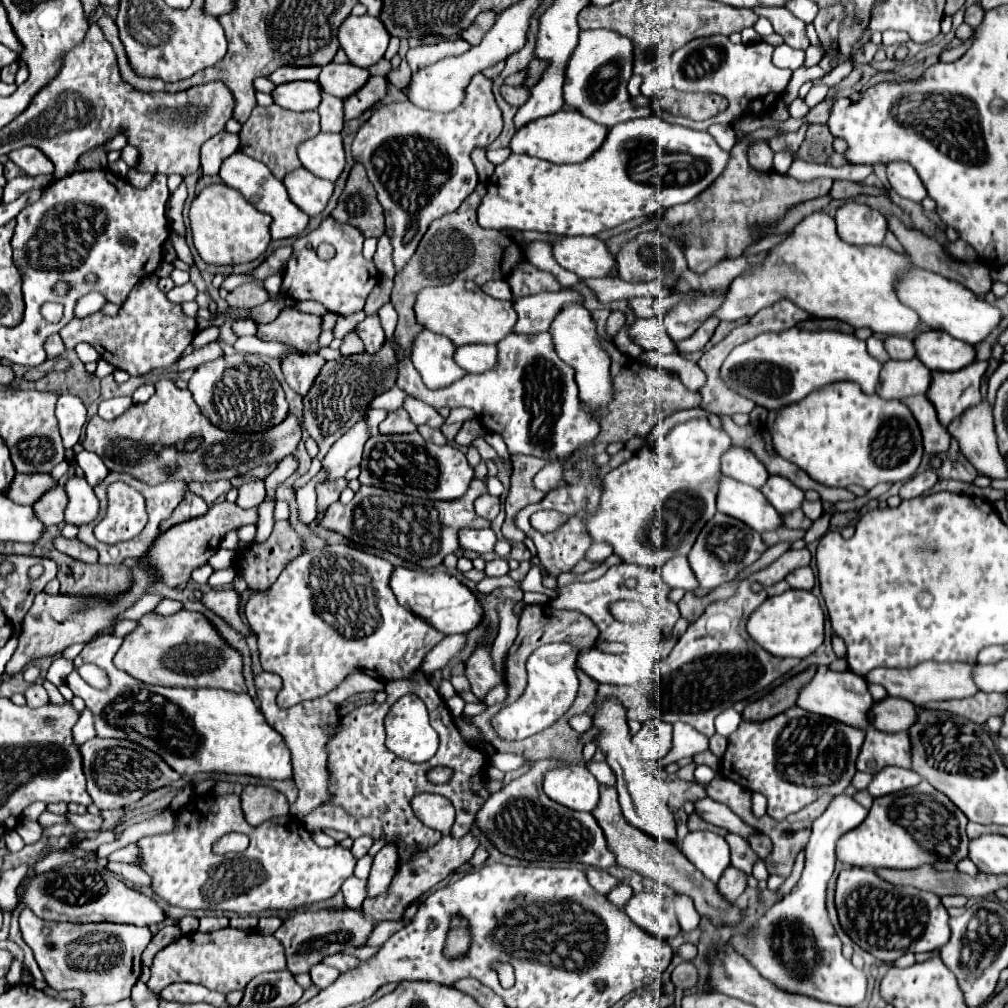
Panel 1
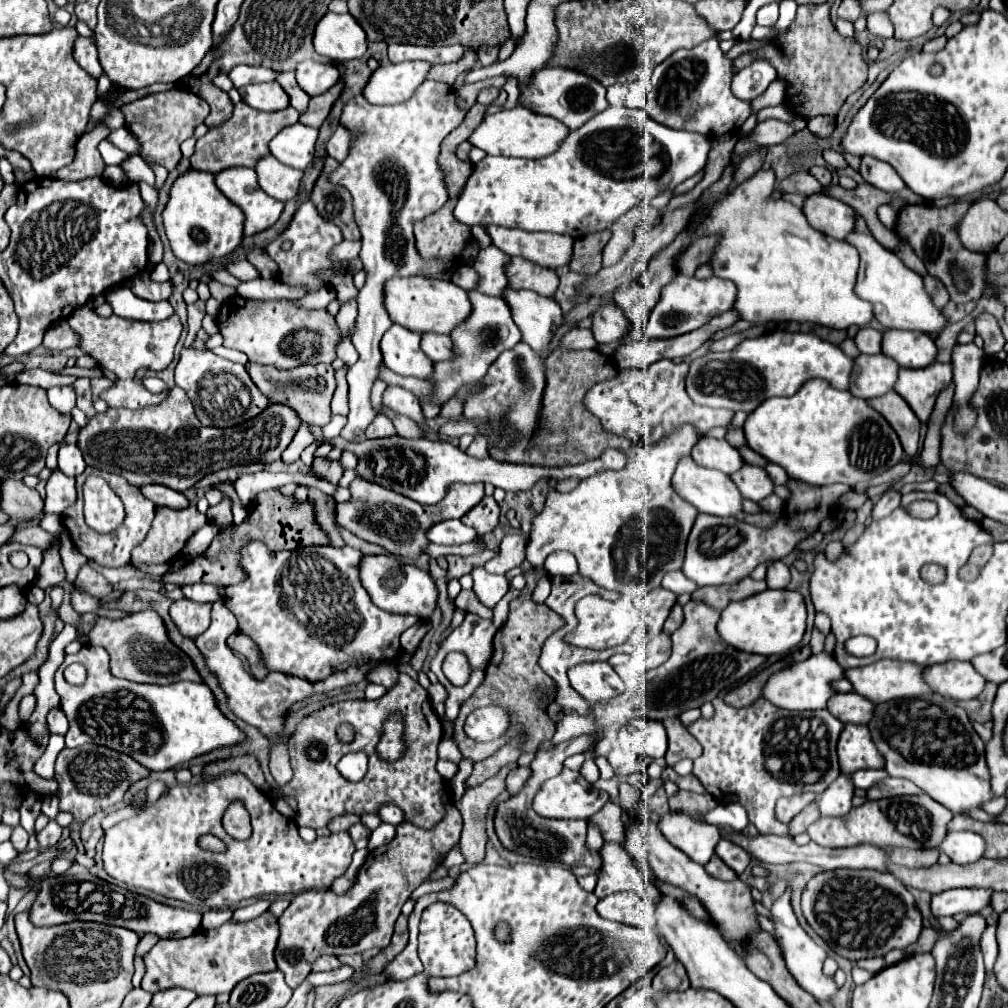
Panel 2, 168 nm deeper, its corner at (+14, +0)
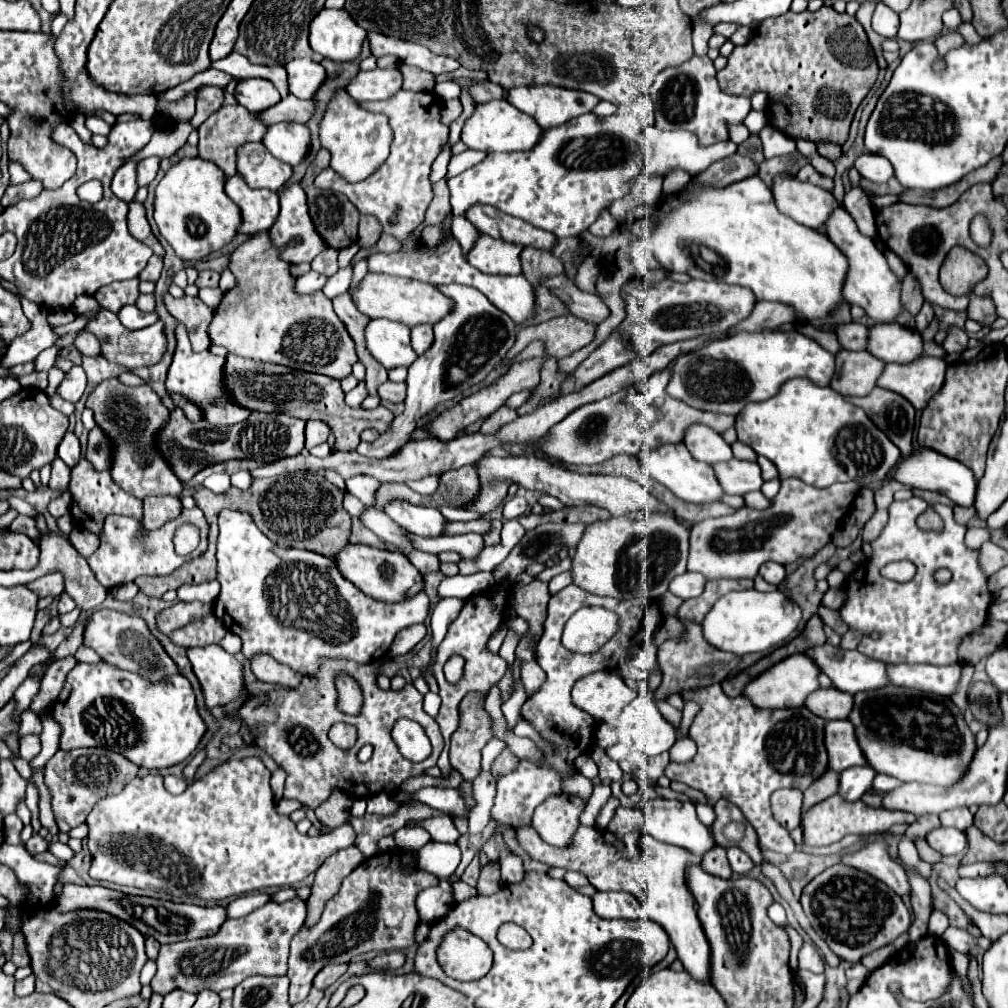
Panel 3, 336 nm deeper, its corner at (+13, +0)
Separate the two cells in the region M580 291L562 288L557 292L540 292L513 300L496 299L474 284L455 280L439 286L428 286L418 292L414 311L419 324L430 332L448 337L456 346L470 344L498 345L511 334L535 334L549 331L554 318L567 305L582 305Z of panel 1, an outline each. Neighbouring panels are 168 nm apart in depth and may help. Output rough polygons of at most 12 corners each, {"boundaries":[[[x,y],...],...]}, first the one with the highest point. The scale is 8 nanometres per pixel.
{"boundaries":[[[455,280],[421,289],[423,328],[456,346],[498,345],[513,300]],[[562,288],[513,298],[513,334],[549,331],[567,305],[580,291]]]}

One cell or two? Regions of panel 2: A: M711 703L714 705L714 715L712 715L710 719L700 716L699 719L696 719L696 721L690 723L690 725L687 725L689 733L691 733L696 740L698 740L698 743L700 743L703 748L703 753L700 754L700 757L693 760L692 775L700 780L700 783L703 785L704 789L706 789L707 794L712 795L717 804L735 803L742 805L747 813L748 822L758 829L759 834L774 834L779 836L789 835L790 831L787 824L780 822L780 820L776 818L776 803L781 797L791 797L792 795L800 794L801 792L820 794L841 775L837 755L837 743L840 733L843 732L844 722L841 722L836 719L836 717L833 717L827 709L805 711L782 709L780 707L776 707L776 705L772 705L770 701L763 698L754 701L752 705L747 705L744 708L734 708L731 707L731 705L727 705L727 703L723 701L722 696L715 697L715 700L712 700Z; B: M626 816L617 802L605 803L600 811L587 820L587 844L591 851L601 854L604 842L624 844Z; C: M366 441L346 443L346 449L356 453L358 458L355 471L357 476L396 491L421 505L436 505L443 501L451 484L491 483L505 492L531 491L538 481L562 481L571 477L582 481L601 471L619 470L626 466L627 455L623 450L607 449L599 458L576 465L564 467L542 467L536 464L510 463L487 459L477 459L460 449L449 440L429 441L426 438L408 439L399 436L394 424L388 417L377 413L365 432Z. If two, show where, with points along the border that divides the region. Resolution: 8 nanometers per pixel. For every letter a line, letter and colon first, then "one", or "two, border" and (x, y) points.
A: one
B: two, border (588, 820), (599, 828), (605, 841)
C: two, border (396, 434), (380, 438), (366, 438)

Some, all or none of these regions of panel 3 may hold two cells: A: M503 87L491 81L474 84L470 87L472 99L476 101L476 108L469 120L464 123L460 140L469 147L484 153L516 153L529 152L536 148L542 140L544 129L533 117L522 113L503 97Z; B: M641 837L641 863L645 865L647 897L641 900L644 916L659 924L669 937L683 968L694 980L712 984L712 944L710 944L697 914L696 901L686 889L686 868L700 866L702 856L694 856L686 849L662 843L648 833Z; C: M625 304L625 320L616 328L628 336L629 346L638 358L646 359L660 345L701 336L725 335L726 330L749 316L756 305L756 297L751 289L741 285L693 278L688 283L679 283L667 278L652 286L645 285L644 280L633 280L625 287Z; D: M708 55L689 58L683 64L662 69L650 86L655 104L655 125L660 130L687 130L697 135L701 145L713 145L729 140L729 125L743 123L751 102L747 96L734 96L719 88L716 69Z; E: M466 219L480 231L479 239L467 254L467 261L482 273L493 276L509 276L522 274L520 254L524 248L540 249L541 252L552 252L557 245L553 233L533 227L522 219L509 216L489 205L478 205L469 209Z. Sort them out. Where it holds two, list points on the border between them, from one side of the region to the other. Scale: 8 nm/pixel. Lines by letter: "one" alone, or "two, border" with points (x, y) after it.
A: two, border (503, 98), (491, 99), (487, 102), (476, 104)
B: one
C: one
D: one
E: two, border (480, 234), (484, 233), (494, 239), (520, 244), (524, 247)

